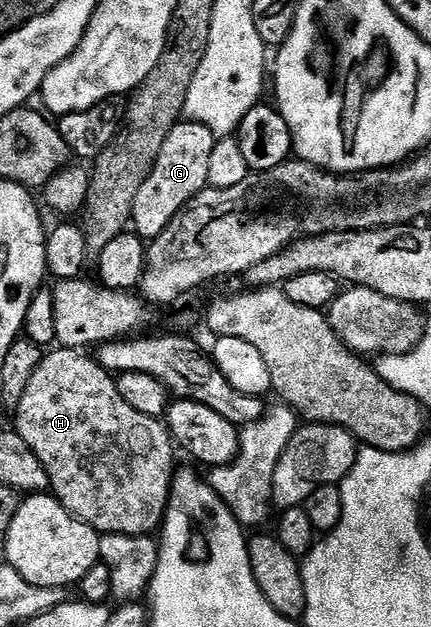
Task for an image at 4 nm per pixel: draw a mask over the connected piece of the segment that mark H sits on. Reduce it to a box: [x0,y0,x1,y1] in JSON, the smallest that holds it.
[16,346,176,536]

